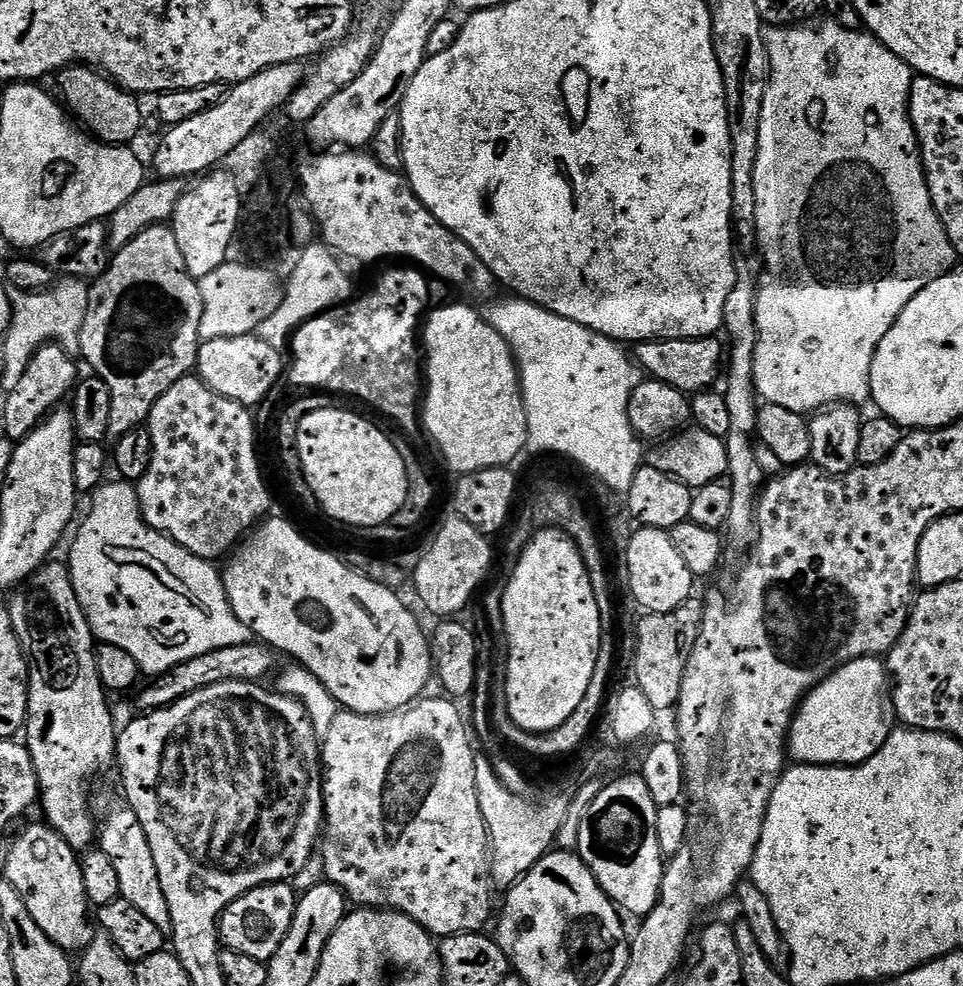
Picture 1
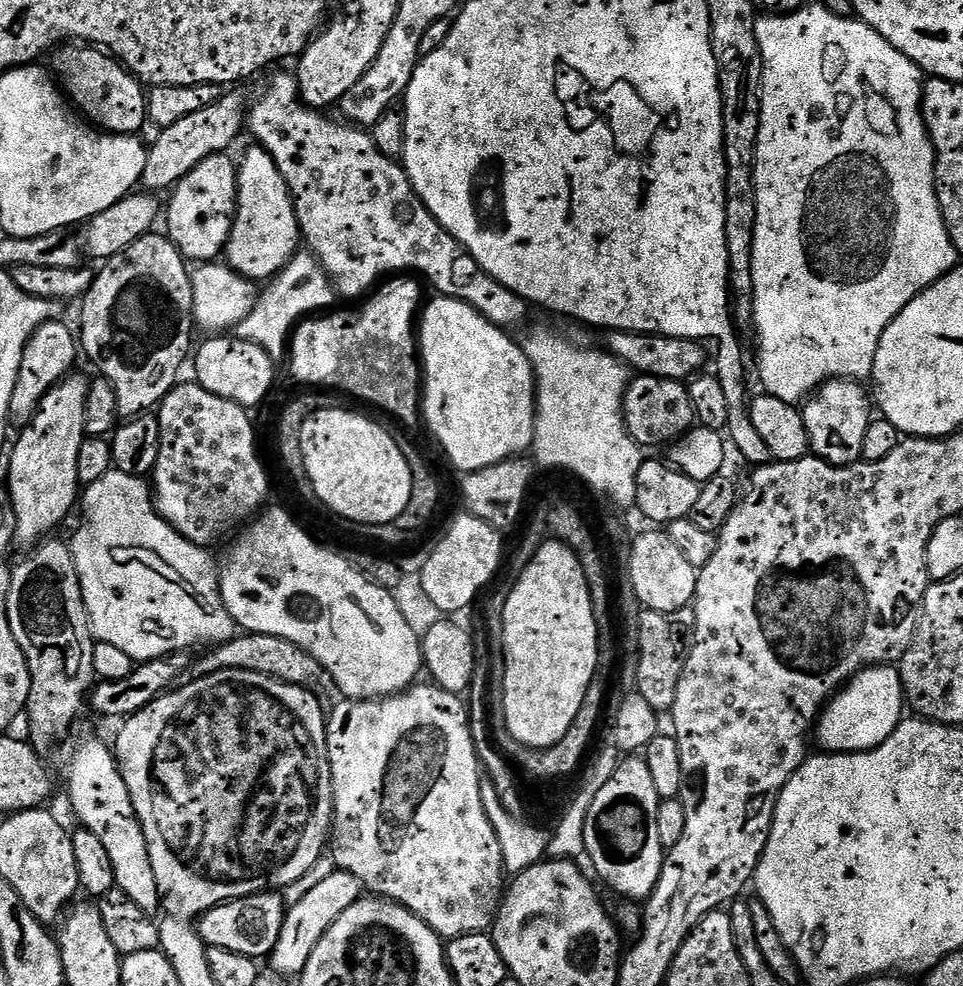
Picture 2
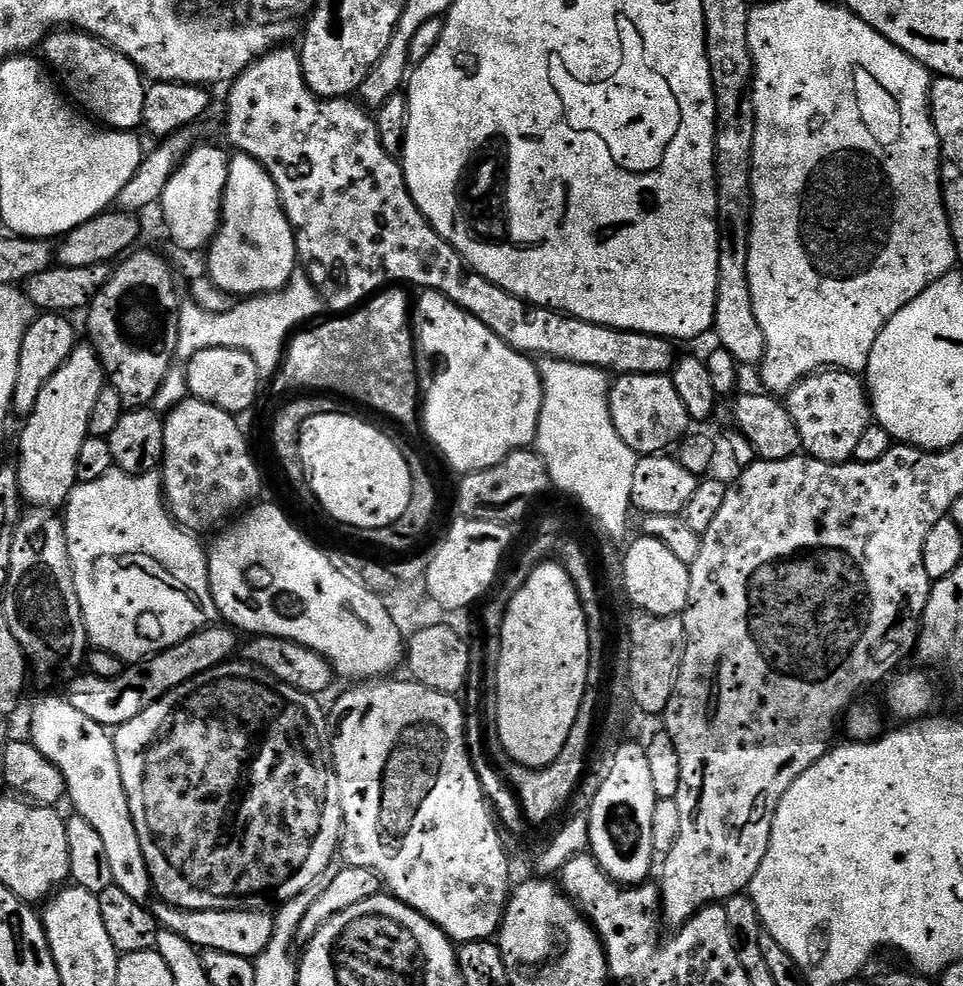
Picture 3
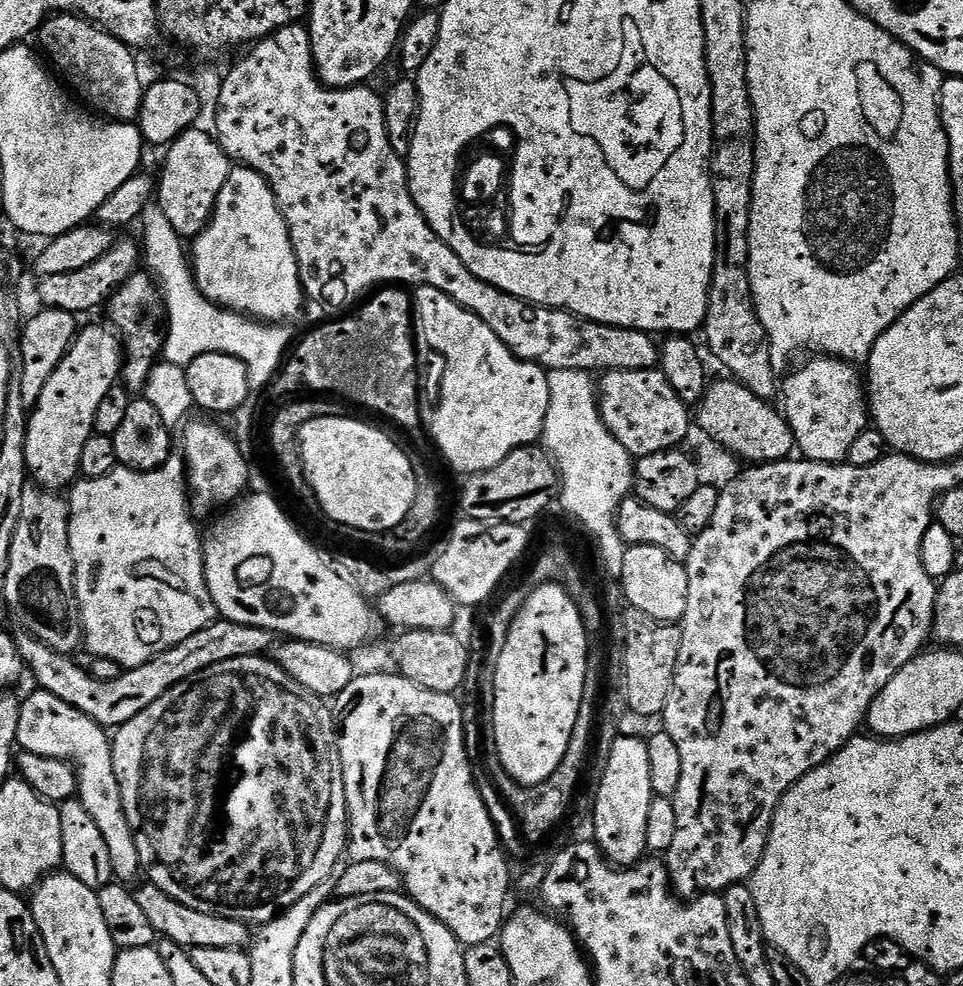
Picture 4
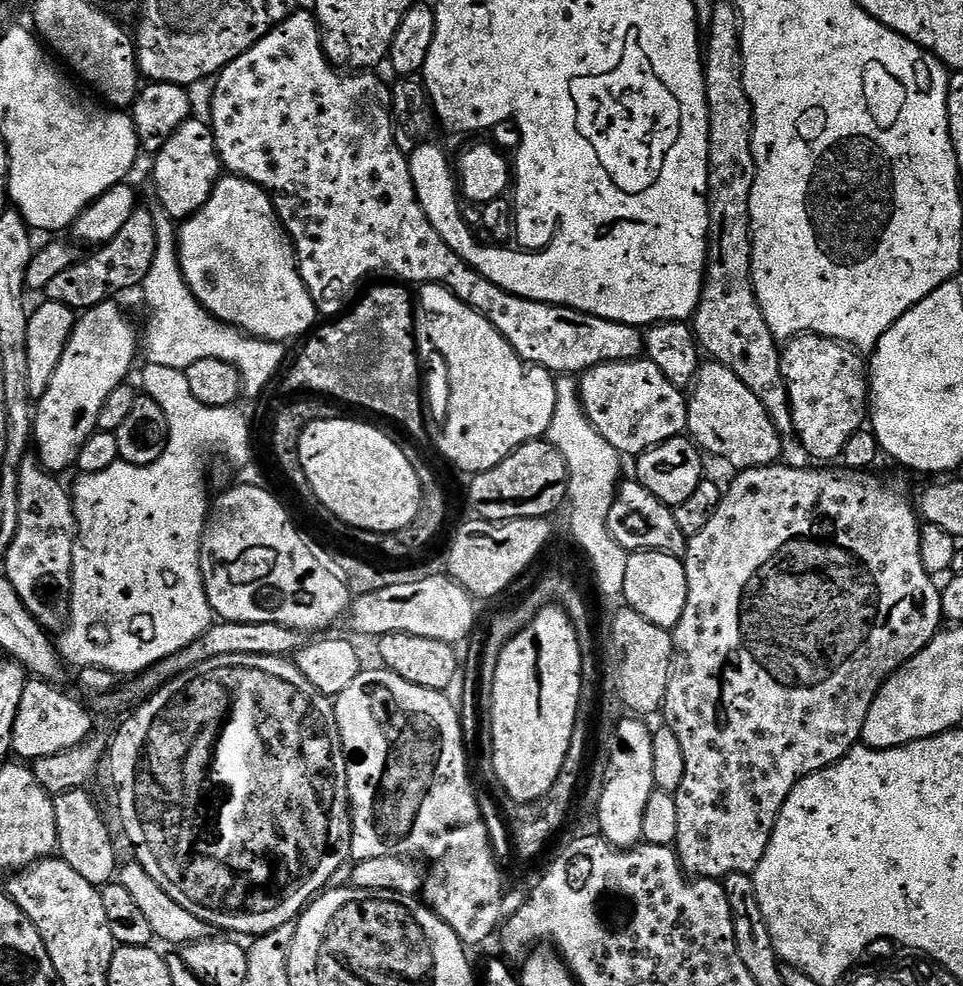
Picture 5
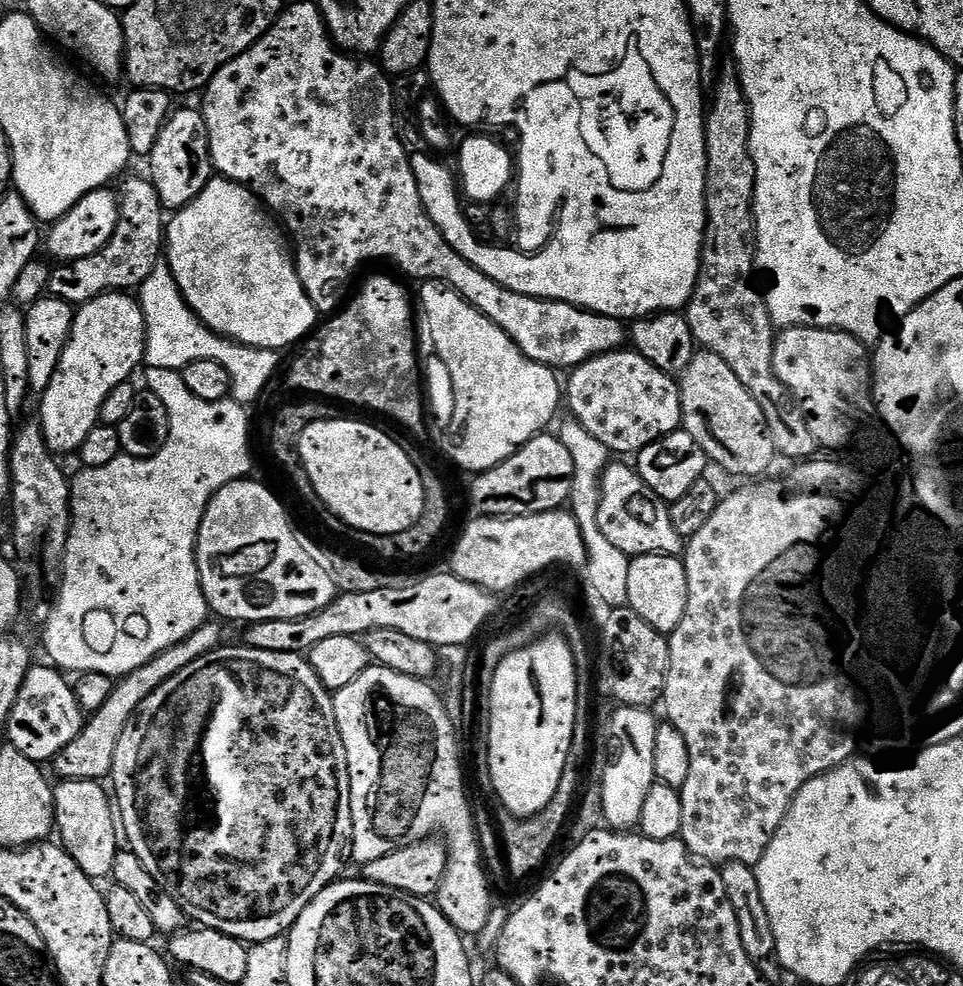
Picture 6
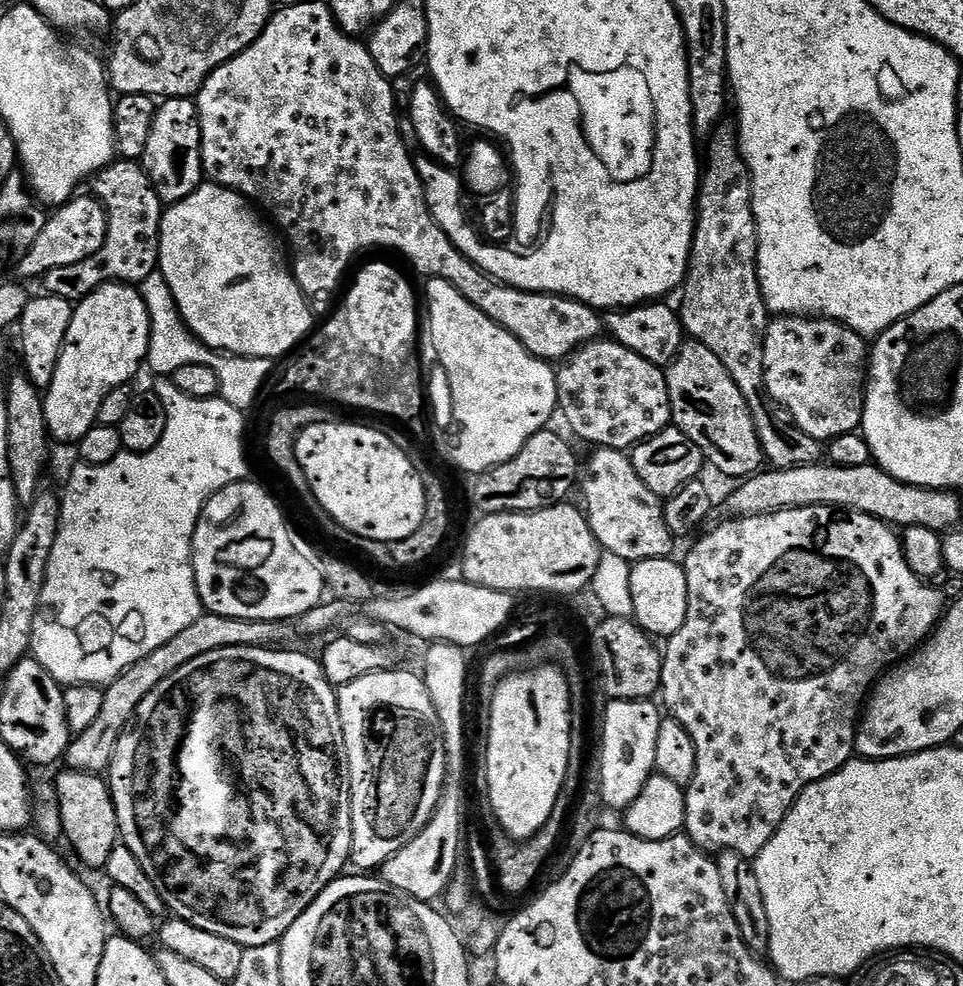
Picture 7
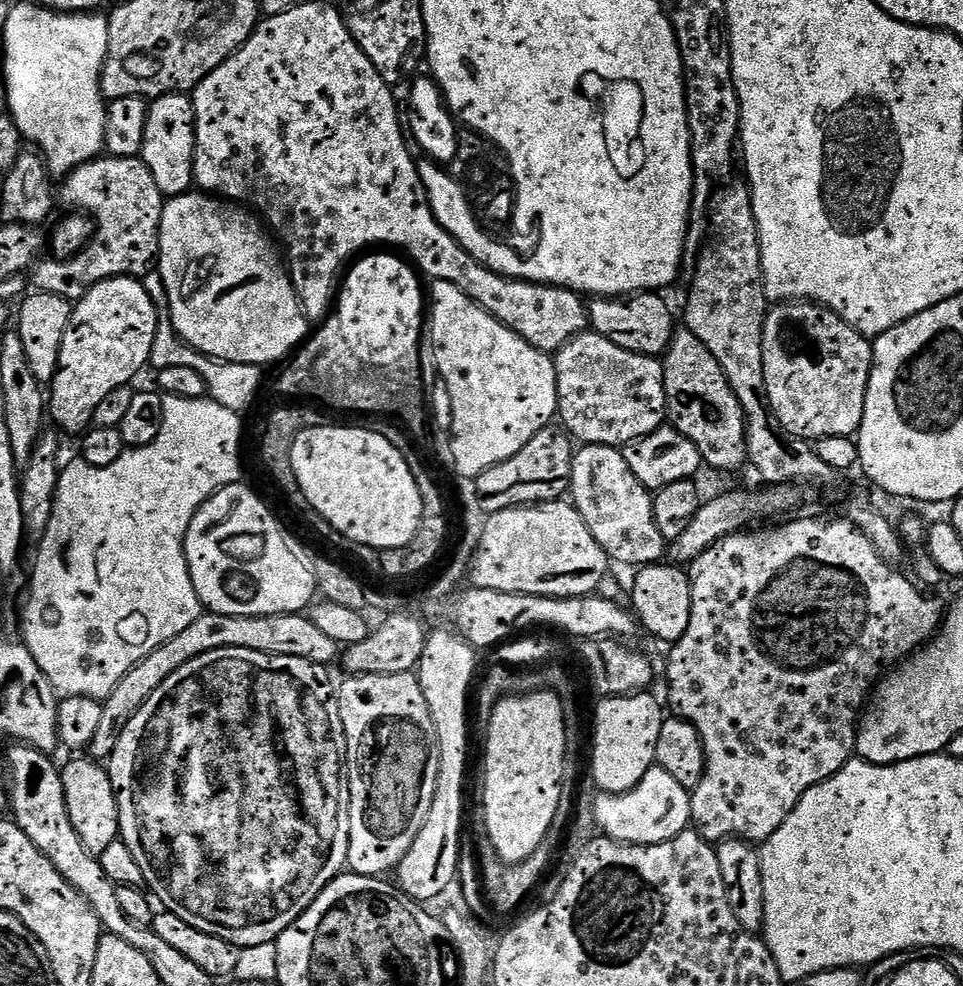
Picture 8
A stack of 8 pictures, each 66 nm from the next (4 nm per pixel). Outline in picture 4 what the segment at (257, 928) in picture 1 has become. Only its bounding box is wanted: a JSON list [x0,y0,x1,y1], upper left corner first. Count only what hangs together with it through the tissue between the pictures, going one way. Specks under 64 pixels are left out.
[135,882,253,950]

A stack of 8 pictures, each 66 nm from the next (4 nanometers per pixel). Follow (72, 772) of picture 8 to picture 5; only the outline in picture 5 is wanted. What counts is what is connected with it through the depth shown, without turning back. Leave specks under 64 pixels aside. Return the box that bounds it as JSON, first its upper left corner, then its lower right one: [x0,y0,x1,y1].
[54,788,117,889]

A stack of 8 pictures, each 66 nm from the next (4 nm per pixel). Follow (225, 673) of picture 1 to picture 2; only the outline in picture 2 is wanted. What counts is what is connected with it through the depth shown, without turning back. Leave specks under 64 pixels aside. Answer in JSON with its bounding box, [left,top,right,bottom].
[191,632,322,686]

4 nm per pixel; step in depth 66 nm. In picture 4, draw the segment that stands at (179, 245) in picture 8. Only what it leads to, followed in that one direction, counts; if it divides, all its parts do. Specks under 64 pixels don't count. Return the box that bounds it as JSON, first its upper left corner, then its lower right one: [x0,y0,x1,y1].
[190,167,306,322]

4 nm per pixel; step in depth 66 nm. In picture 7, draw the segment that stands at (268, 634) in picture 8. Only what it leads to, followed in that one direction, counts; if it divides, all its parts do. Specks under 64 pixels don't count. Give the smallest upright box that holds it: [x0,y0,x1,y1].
[62,611,294,773]

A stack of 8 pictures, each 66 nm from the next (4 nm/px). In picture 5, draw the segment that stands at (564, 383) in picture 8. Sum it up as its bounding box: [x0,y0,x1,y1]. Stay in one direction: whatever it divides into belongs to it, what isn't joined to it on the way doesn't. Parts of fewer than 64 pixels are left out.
[579,358,688,458]

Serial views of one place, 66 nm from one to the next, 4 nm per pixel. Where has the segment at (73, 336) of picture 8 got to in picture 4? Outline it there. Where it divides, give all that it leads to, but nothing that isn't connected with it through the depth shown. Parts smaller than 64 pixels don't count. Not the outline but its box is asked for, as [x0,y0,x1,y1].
[26,323,123,490]

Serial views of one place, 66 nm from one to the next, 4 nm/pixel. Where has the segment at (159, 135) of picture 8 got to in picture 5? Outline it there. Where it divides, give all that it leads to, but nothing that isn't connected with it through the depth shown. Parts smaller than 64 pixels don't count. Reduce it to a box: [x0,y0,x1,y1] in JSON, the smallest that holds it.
[152,118,222,222]

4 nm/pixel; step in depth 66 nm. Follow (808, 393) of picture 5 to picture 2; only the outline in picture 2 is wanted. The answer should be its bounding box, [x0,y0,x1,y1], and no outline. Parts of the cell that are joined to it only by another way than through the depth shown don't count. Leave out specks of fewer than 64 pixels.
[802,378,874,468]

